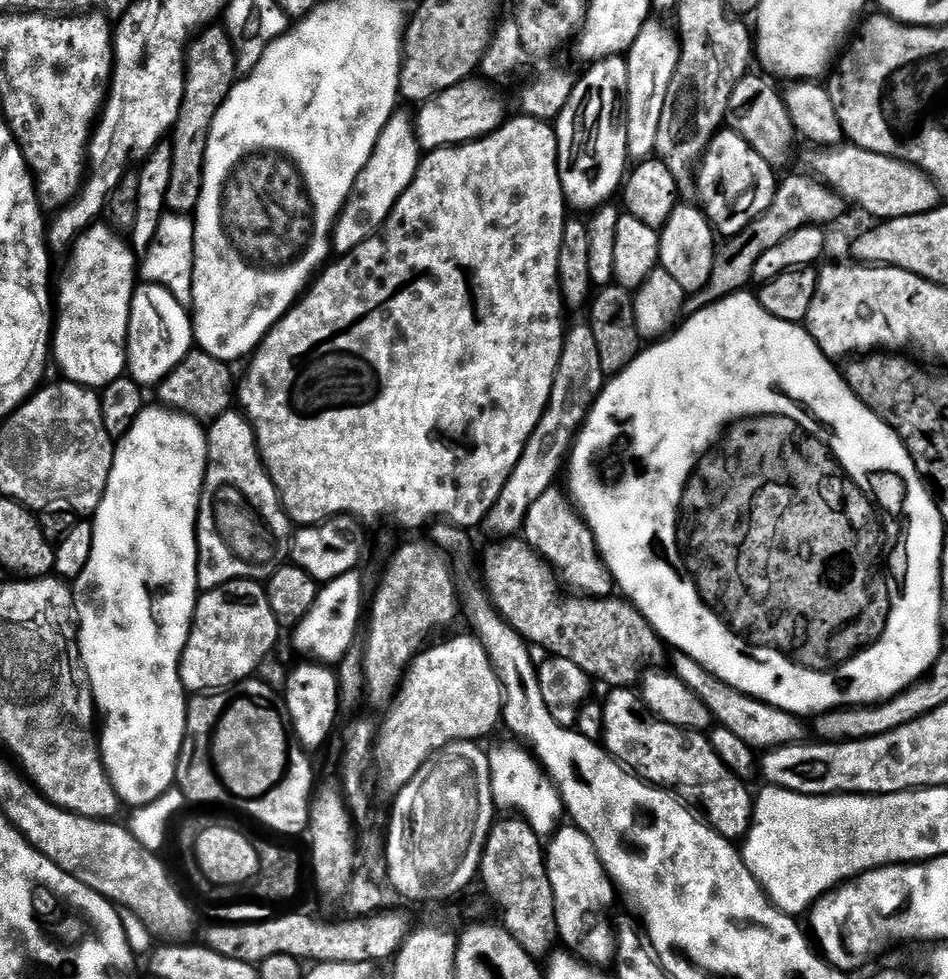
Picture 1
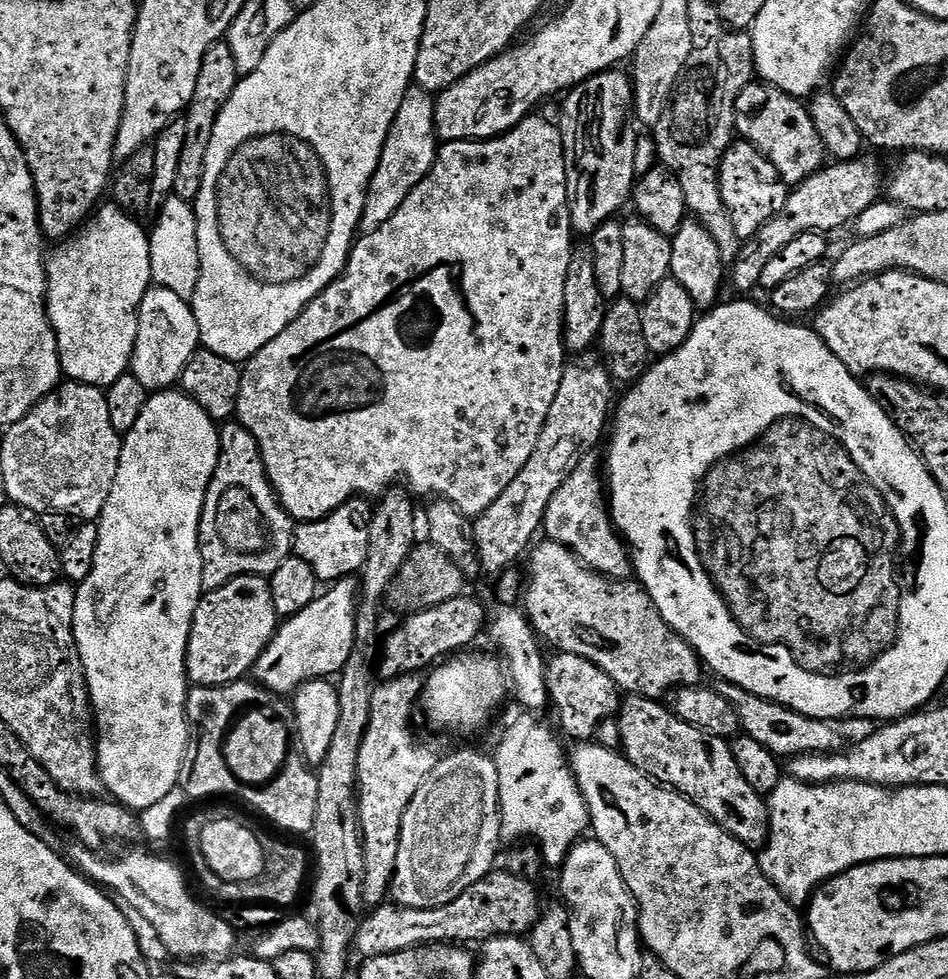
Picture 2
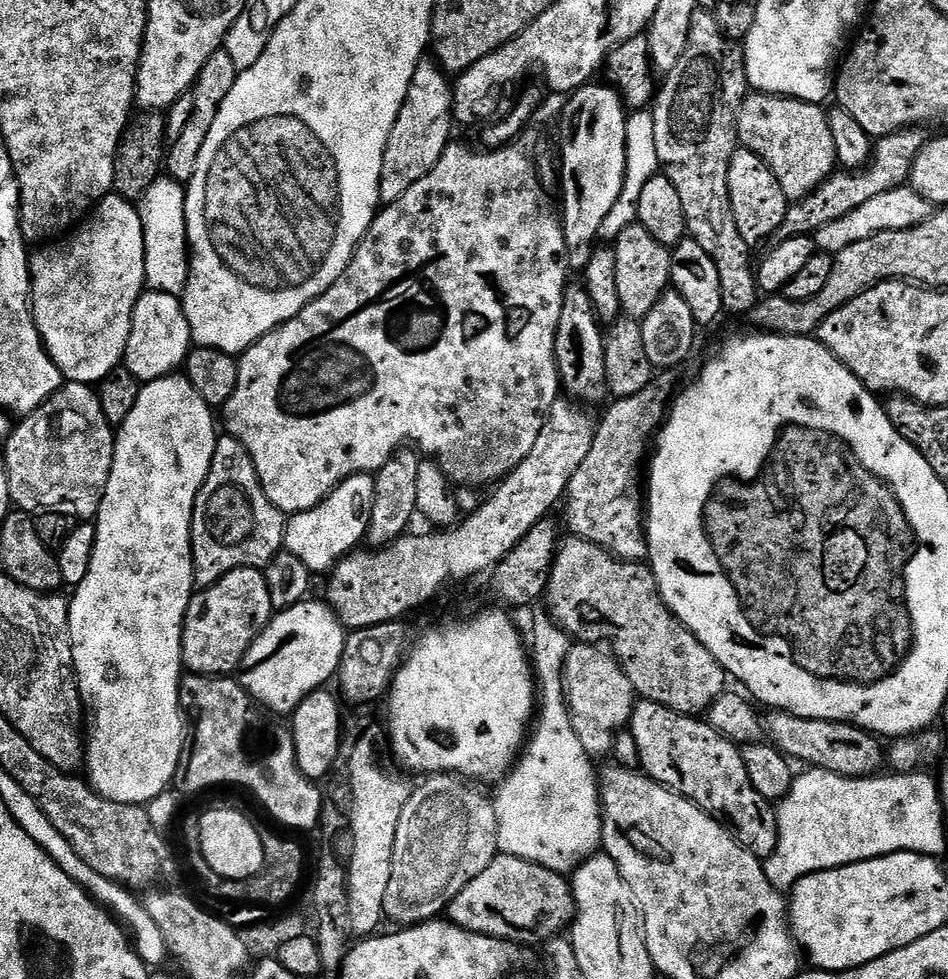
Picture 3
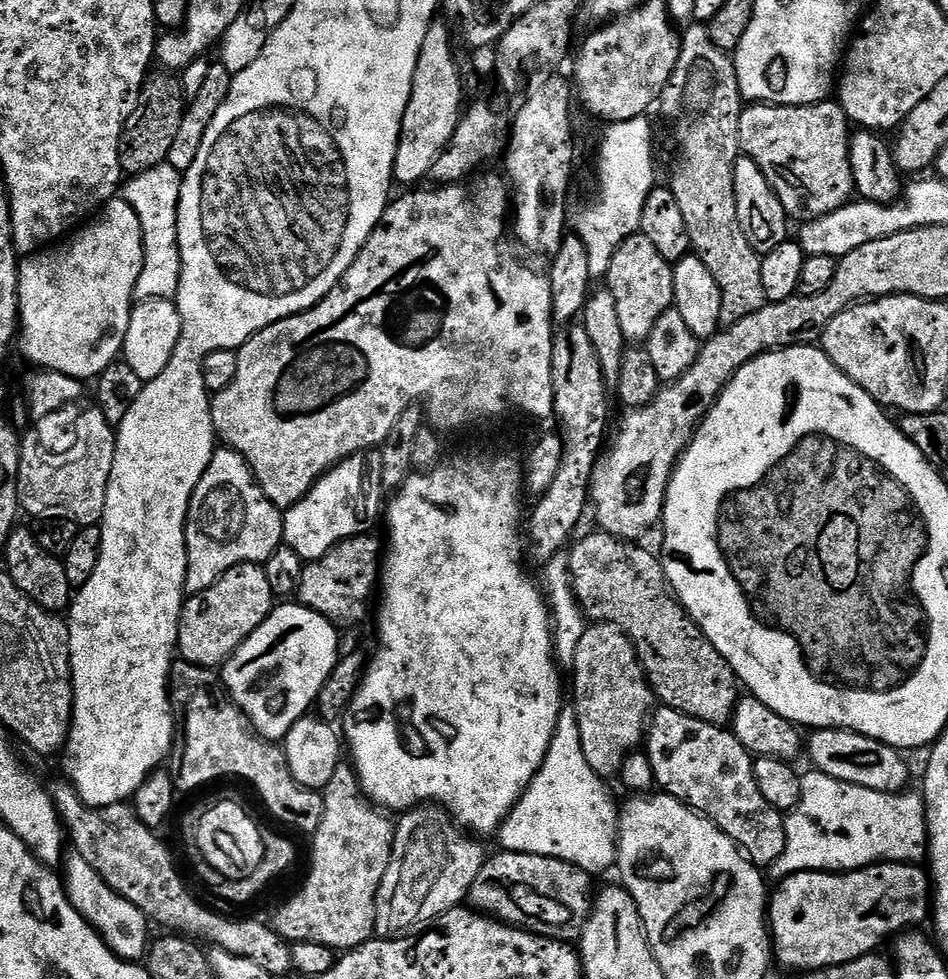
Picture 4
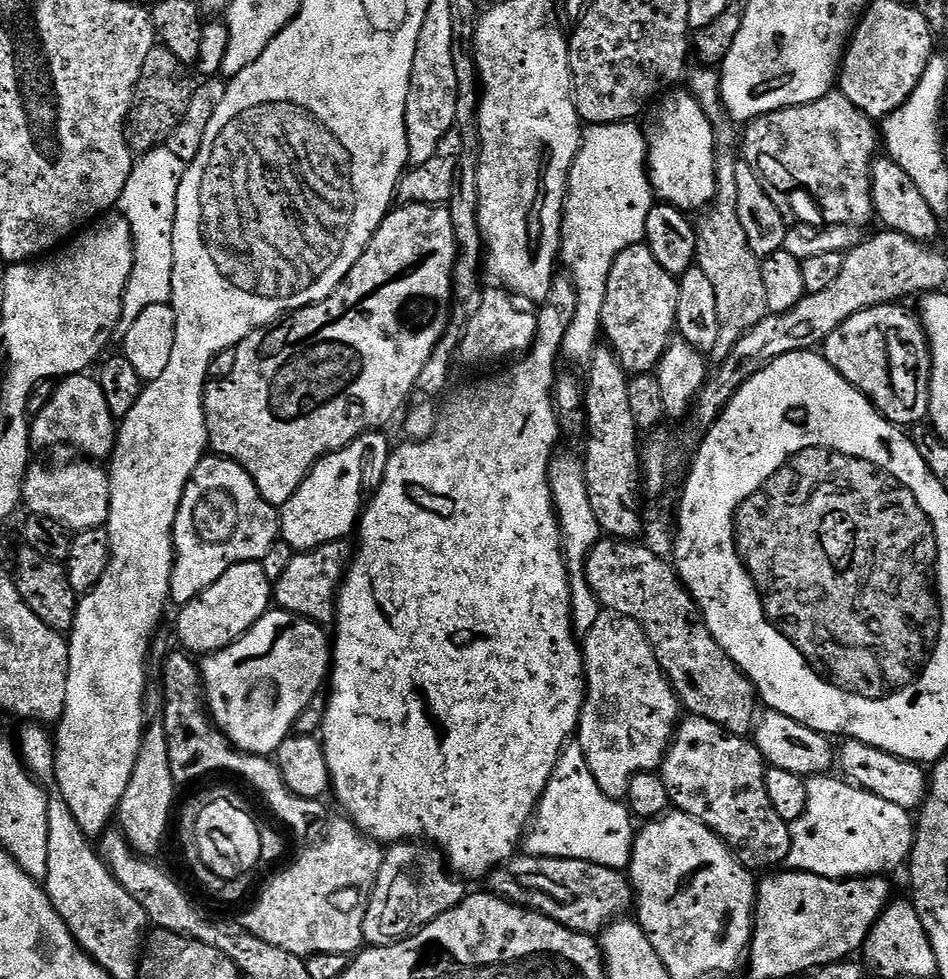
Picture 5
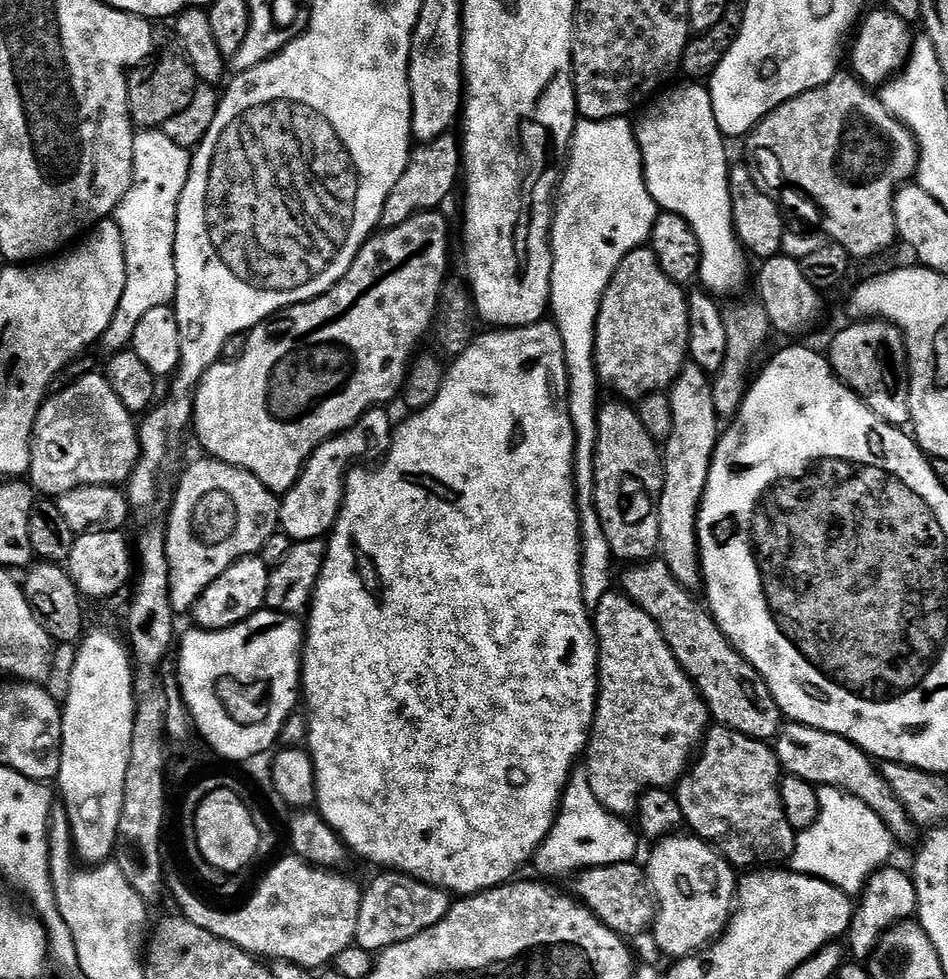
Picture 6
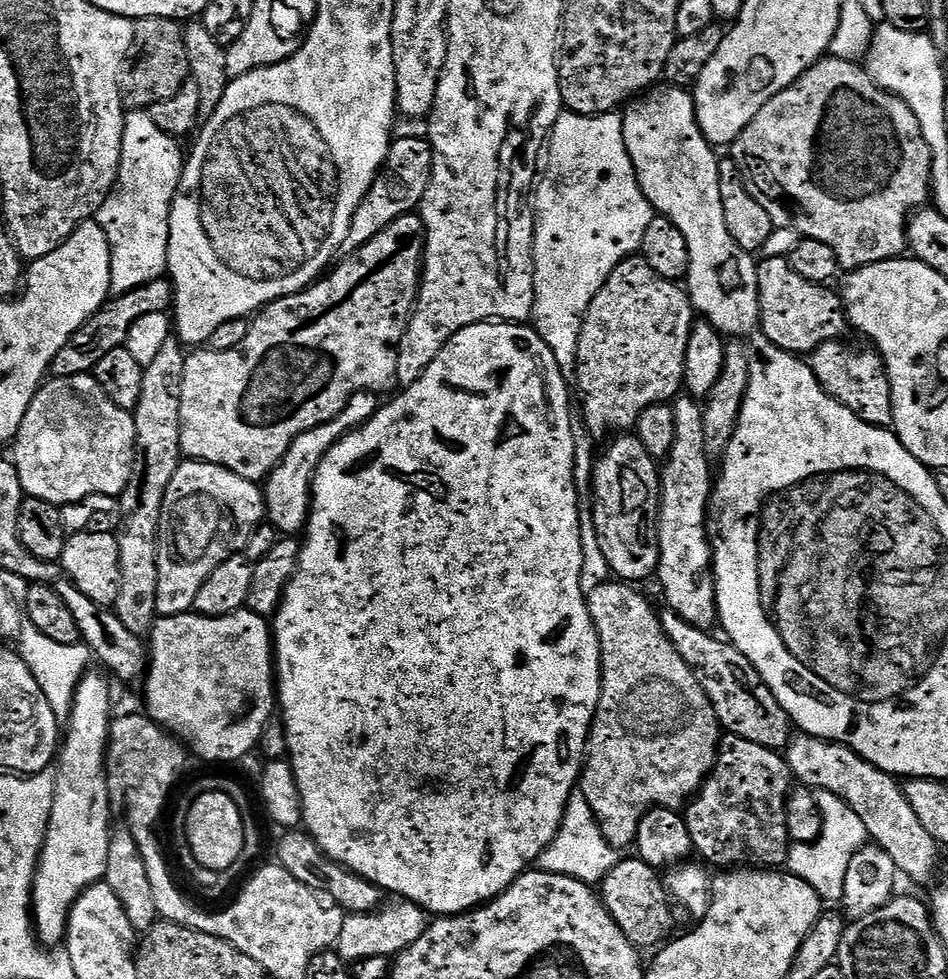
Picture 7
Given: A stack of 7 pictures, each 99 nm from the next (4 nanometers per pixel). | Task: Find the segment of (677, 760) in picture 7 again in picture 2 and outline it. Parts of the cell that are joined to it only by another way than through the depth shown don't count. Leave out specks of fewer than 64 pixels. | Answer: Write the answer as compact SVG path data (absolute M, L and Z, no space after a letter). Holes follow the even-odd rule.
M557 651L556 657L549 659L544 673L545 686L551 707L556 707L556 716L572 742L588 742L596 735L601 721L611 717L622 703L622 693L615 682L594 662L578 654Z

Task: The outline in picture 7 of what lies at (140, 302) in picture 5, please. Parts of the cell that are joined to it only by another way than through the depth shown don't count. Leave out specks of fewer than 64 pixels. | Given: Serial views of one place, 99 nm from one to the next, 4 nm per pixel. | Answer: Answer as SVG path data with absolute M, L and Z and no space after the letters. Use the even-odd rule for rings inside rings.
M140 114L136 121L129 123L126 128L126 135L124 138L124 158L120 163L120 179L118 187L109 196L107 202L101 206L98 213L98 223L106 230L108 241L112 244L112 286L117 293L123 294L130 292L135 288L146 286L155 280L161 279L168 272L168 247L172 238L172 208L176 202L176 197L182 188L182 181L186 175L184 169L184 152L180 149L181 141L172 135L169 135L156 123L155 119L148 114Z

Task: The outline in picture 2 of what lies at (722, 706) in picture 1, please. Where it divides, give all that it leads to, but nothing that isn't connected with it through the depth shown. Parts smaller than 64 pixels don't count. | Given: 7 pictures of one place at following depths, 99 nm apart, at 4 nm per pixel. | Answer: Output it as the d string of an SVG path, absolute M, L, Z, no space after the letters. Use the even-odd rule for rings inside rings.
M720 680L718 691L740 719L743 735L754 738L754 742L766 746L766 750L770 750L778 758L805 756L811 752L822 754L841 751L840 736L827 720L815 720L813 716L795 712L793 708L785 708L774 700L764 700L729 680Z

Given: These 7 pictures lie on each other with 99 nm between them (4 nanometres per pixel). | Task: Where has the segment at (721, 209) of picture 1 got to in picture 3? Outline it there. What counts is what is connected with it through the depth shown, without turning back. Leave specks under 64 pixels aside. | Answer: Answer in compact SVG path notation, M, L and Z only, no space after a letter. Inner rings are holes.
M743 146L737 147L735 154L730 158L728 197L734 222L738 226L738 234L742 234L742 238L749 246L756 246L767 236L775 237L779 233L788 213L790 203L788 196L782 194L782 186L778 186L774 174L766 166L762 157Z

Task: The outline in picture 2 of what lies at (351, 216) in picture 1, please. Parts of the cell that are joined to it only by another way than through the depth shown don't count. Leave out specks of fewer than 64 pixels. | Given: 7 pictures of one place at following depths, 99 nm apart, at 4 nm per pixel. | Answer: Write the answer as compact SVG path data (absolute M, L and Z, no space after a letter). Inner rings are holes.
M410 86L402 98L402 106L398 106L398 114L388 131L380 161L374 170L372 181L368 183L368 192L364 196L364 213L360 215L359 231L361 233L378 230L382 222L386 222L395 214L398 206L402 206L402 202L414 190L414 186L418 186L418 182L422 182L422 178L431 170L433 162L436 161L437 151L436 101L433 93L426 91L425 88Z

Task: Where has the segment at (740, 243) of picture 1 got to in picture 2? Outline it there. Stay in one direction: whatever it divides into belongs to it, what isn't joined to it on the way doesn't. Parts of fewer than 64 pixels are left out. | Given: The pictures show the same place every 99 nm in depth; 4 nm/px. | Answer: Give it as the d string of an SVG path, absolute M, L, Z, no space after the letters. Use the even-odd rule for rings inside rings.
M857 158L854 160L845 160L843 162L829 163L827 166L821 168L819 172L814 173L812 176L807 176L806 179L802 181L802 183L795 185L795 187L793 187L791 191L789 191L792 192L789 194L789 196L787 193L787 195L783 197L782 203L779 205L779 207L777 207L774 215L772 215L772 217L770 217L769 220L764 225L762 225L762 227L759 228L758 231L754 233L754 235L749 238L749 240L745 240L739 245L741 247L740 253L737 254L736 261L734 261L732 264L732 270L730 266L730 284L732 280L733 286L736 287L738 291L740 291L737 293L748 294L748 291L750 291L752 287L755 289L757 285L759 285L760 271L762 270L762 266L766 266L766 262L770 262L770 258L774 258L774 254L778 254L778 250L782 250L782 246L786 246L786 242L794 242L794 238L798 238L799 236L801 236L802 234L806 234L807 232L829 234L828 232L834 231L835 228L842 227L843 224L851 225L858 218L858 214L862 214L862 210L866 210L872 204L877 203L878 196L876 196L876 194L879 192L879 190L881 193L882 190L882 176L880 180L880 164L876 160L864 159L865 158Z

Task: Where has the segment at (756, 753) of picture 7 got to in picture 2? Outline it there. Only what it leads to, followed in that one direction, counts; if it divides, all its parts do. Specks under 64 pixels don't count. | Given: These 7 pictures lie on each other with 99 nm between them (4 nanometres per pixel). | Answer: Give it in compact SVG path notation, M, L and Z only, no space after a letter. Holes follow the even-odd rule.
M629 695L618 709L622 754L649 780L667 786L698 806L722 830L753 850L768 842L768 805L742 778L734 762L731 743L725 737L711 736L676 717L660 700Z

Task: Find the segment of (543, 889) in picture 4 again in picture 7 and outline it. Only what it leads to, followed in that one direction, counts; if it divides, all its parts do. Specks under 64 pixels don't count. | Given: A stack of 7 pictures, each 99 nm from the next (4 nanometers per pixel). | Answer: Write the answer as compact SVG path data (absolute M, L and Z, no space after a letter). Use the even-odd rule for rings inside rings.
M624 858L602 881L604 907L615 917L632 944L644 950L663 945L673 935L672 904L674 908L674 900L668 891L665 877L659 876L658 872L655 867L648 865L642 859L626 860Z

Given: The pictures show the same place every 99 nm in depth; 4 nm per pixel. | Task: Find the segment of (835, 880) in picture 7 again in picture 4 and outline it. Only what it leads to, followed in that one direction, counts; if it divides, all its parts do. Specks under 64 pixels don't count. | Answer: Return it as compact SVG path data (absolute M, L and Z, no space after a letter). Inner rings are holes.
M808 770L808 773L805 771L803 775L800 777L800 803L796 805L795 808L792 809L791 812L787 813L785 822L784 822L784 838L785 838L785 846L782 850L782 854L778 859L774 861L772 867L770 869L771 875L776 875L776 878L783 878L785 876L792 876L795 872L854 872L858 868L869 868L872 864L883 864L885 862L891 862L894 864L916 864L917 862L923 861L926 856L926 849L928 847L928 823L926 822L926 818L924 817L924 802L923 799L919 795L916 796L911 790L905 790L901 793L899 792L879 792L878 790L866 790L862 786L854 786L853 784L847 784L846 782L838 782L838 778L830 778L826 774L822 774L821 772L815 770Z

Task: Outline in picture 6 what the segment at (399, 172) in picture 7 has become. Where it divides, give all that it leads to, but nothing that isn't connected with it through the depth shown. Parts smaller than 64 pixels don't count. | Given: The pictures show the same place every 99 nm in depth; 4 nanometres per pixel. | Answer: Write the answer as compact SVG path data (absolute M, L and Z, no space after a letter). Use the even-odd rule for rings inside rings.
M445 134L431 142L424 142L413 151L408 168L398 178L394 190L390 190L390 198L386 198L386 206L382 210L381 225L384 228L393 228L402 222L406 222L411 216L416 216L425 210L436 210L441 207L440 203L452 192L452 187L457 187L458 181L462 176L462 156L458 151L458 140L452 137L452 134Z

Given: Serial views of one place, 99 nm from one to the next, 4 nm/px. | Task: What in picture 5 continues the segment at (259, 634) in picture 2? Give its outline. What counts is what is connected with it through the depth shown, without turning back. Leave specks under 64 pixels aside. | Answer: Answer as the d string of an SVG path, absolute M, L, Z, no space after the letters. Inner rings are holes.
M251 560L250 562L235 564L230 566L230 570L226 570L226 574L222 574L222 578L218 578L218 582L214 582L206 590L199 592L191 602L183 605L177 611L180 613L176 616L175 639L180 639L185 644L181 645L192 654L197 654L196 652L200 652L199 654L217 652L230 647L235 640L241 640L270 611L273 604L274 584L273 581L266 578L263 563Z

